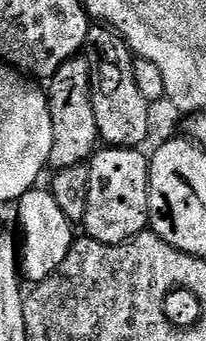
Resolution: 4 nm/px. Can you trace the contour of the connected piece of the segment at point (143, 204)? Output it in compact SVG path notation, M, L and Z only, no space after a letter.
M100 147L87 162L90 191L86 195L83 232L107 245L123 245L145 232L148 224L148 162L136 147Z

